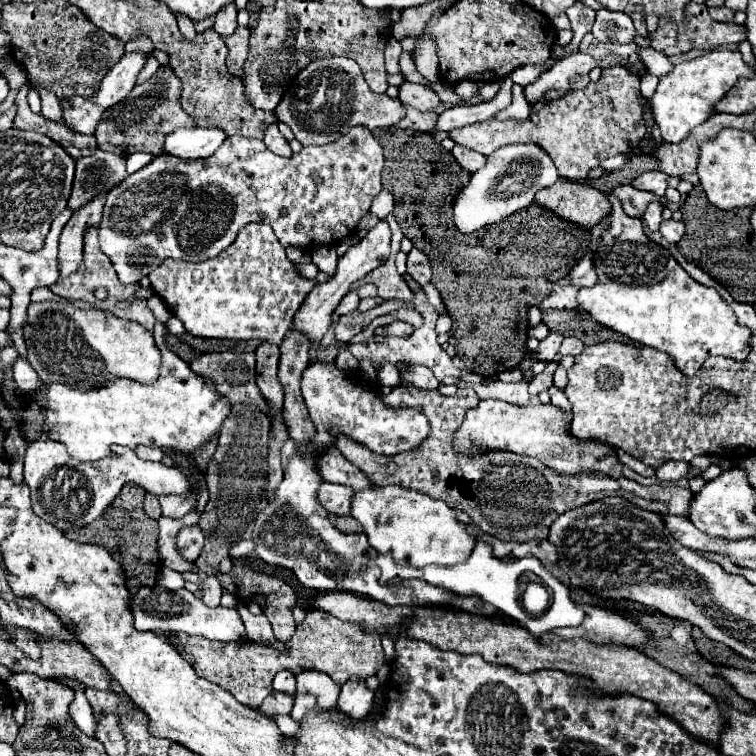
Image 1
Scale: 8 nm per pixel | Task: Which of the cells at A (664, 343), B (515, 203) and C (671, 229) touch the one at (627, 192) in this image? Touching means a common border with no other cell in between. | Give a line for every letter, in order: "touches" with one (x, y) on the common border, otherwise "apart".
A: touches (622, 207)
B: apart
C: apart

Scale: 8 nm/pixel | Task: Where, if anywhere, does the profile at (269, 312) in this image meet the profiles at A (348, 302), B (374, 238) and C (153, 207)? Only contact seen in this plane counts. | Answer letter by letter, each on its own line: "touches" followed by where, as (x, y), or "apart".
A: apart
B: touches (303, 301)
C: touches (224, 250)

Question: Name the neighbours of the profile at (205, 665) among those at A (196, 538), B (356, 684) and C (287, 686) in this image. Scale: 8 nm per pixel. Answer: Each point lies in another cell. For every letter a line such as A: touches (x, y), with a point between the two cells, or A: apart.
A: apart
B: touches (350, 677)
C: touches (276, 673)

